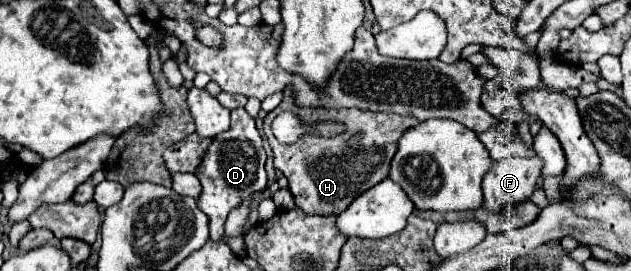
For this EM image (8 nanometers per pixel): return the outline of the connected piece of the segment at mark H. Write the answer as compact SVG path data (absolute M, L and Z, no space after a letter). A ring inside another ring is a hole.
M288 86L284 90L284 100L278 108L274 108L264 118L264 134L270 142L270 148L274 152L274 168L280 170L288 178L290 192L294 194L296 206L302 208L306 214L340 214L344 212L360 194L388 178L390 162L398 150L400 136L408 130L418 126L420 120L412 116L400 116L400 114L368 114L360 110L314 110L314 108L298 108L294 102L294 88ZM280 112L294 112L298 114L306 124L316 124L320 120L336 118L348 126L348 132L344 136L334 138L320 138L320 136L304 136L296 144L280 144L270 124L274 116ZM360 134L358 144L348 144L348 138Z

